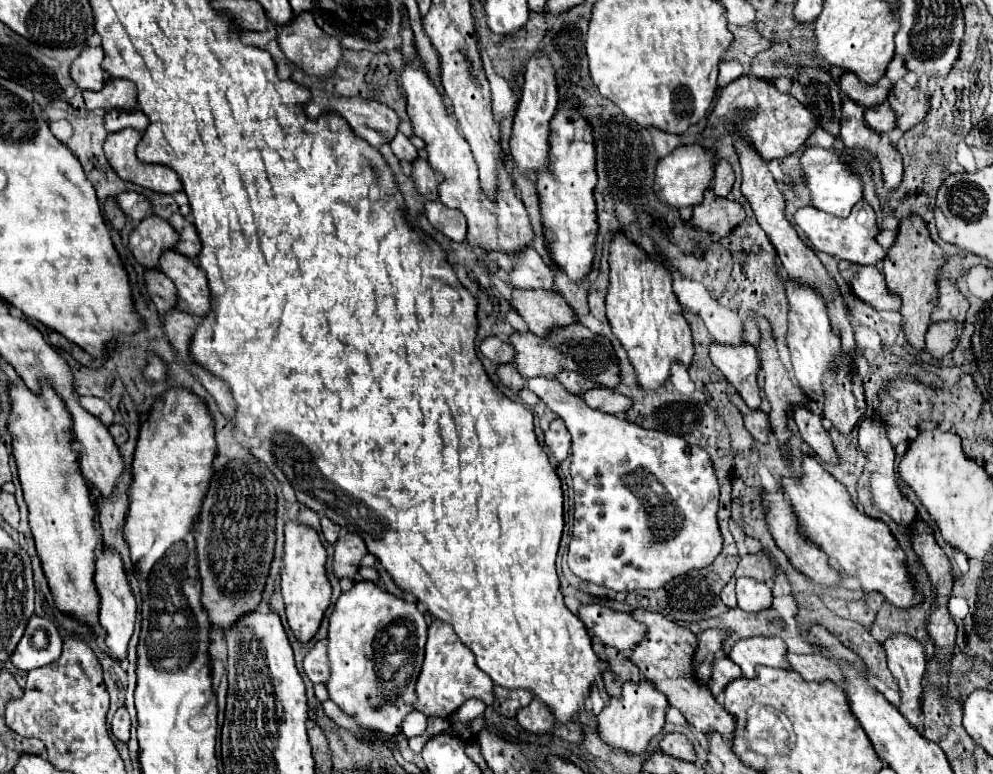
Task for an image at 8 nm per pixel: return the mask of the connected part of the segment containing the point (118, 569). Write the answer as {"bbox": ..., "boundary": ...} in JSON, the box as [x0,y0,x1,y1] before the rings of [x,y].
{"bbox":[94,551,136,663],"boundary":[[[104,551],[100,555],[100,559],[96,561],[96,575],[94,575],[94,583],[100,595],[100,611],[98,611],[98,619],[100,625],[104,629],[104,643],[106,649],[110,653],[110,657],[116,663],[122,663],[126,659],[126,651],[128,651],[128,643],[134,631],[134,619],[136,619],[136,601],[134,595],[126,583],[126,573],[122,567],[122,559],[120,555],[116,555],[114,551]]]}

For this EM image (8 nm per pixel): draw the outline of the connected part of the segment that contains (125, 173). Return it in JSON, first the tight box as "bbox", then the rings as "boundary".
{"bbox":[104,129,182,195],"boundary":[[[124,129],[120,133],[110,133],[104,143],[104,153],[112,169],[130,183],[146,187],[156,193],[172,195],[182,191],[182,183],[176,171],[164,165],[146,165],[136,157],[136,145],[142,133],[136,129]]]}

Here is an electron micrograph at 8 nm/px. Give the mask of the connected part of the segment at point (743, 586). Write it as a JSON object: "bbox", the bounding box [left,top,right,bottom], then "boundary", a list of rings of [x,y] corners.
{"bbox":[736,577,772,611],"boundary":[[[740,577],[736,583],[738,607],[744,611],[762,611],[768,609],[772,603],[772,591],[766,583],[758,583],[748,577]]]}

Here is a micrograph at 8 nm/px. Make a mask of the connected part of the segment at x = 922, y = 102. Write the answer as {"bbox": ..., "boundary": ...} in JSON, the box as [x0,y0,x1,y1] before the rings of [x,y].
{"bbox":[886,81,928,131],"boundary":[[[898,81],[892,87],[886,101],[888,105],[892,105],[892,111],[896,113],[896,127],[900,131],[908,131],[914,125],[918,125],[928,111],[924,91],[920,91],[918,87],[906,85],[906,81]]]}

